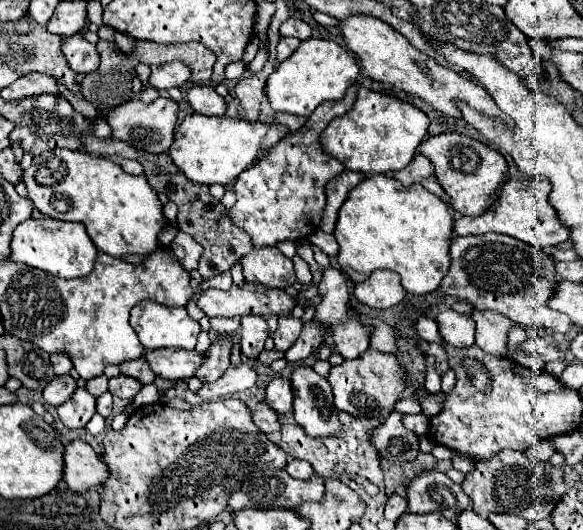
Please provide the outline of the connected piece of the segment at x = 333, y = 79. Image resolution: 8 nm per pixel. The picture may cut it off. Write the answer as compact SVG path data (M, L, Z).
M309 38L301 42L299 48L275 68L275 72L267 78L265 92L273 112L307 118L325 100L341 100L341 96L345 96L345 90L355 84L357 74L359 66L355 56L351 56L343 46L331 40Z

